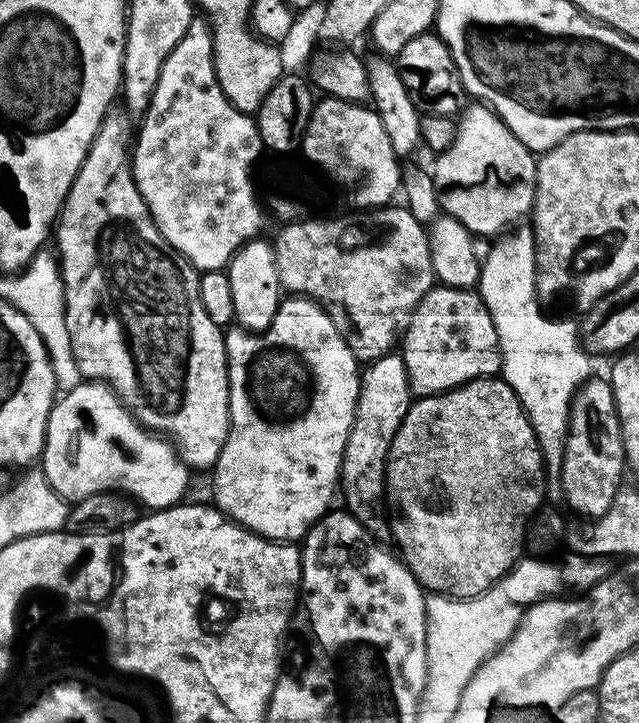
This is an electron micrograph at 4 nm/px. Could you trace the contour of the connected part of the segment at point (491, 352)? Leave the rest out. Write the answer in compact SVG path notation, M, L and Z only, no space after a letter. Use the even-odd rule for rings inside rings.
M433 279L426 294L414 306L408 326L398 349L405 372L406 386L413 397L438 390L442 386L454 383L472 372L487 372L495 369L500 362L500 342L498 340L498 322L490 298L486 298L479 283L464 284L455 280Z

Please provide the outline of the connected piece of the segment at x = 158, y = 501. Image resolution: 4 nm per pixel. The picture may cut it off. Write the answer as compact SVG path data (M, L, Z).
M81 381L63 393L49 407L42 436L43 432L43 479L68 502L95 490L121 488L139 495L149 509L166 510L181 501L192 478L168 444L138 423L117 394L102 383Z

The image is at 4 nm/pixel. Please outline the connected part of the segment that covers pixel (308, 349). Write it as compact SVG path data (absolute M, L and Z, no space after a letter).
M320 310L312 311L314 312L289 311L272 336L260 339L249 338L250 340L244 340L241 344L239 341L235 345L232 354L232 376L234 381L236 380L237 412L233 411L231 413L228 421L228 433L222 442L222 450L218 450L218 458L214 462L210 473L210 479L216 483L216 504L214 503L214 508L229 524L233 524L241 531L247 532L254 540L265 546L299 545L296 543L304 535L307 537L313 531L317 521L325 515L325 513L323 514L324 499L327 498L328 491L331 493L335 489L336 477L340 474L340 452L344 449L344 435L348 429L353 393L358 384L358 364L350 355L346 347L345 337L335 321Z

